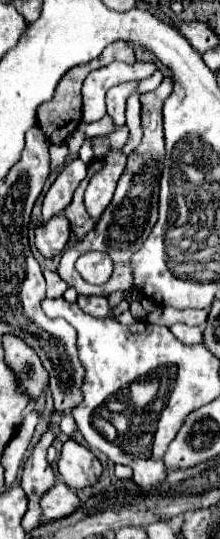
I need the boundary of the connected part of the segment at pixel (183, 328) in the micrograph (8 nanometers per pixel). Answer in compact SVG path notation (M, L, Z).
M176 323L170 327L170 331L184 344L200 344L203 341L202 328L199 326L188 326L184 323Z

